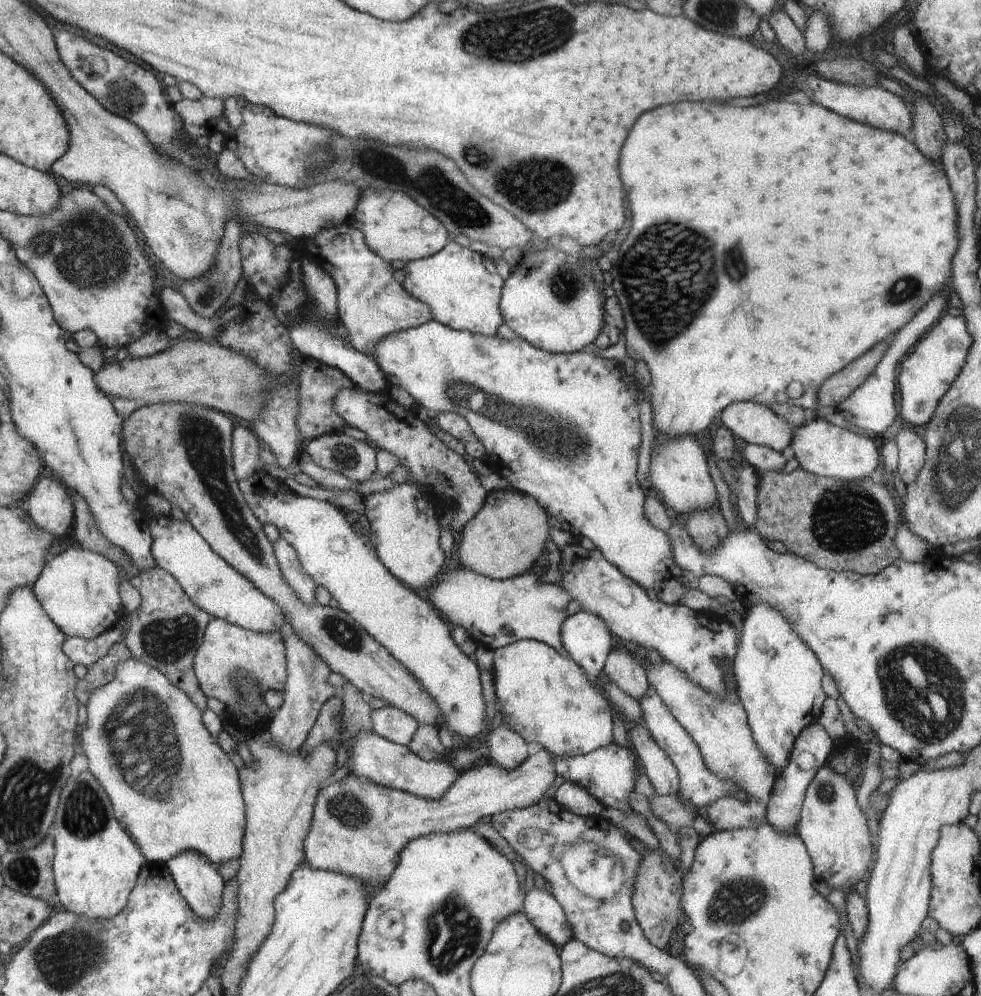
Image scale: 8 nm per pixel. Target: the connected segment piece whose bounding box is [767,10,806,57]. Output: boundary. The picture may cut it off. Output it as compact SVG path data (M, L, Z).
M772 11L767 17L772 30L775 32L775 40L786 48L794 56L803 56L806 54L806 45L803 32L800 31L785 11Z

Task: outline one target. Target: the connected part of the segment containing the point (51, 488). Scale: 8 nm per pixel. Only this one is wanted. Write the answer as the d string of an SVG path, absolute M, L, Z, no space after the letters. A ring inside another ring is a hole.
M44 473L32 492L16 506L24 509L38 527L55 538L54 545L66 535L75 520L71 494L50 473Z

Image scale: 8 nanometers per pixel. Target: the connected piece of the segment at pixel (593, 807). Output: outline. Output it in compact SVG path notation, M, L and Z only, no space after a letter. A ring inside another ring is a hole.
M568 780L556 790L553 798L558 805L581 817L599 816L606 810L606 806L584 787Z

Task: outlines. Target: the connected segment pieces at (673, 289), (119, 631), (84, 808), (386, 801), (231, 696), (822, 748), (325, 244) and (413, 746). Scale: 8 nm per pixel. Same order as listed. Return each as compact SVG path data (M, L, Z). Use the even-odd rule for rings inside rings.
M676 102L660 106L642 114L632 126L628 140L624 140L624 154L620 152L618 172L624 182L630 210L634 212L634 226L620 246L618 260L612 264L612 288L608 288L608 291L616 296L623 312L628 356L636 361L644 360L650 370L654 434L683 437L708 432L716 412L738 401L752 401L768 406L774 402L786 402L791 406L800 406L808 412L809 417L818 417L815 408L822 383L868 352L875 344L906 326L936 293L946 291L944 283L950 280L951 260L959 243L958 220L955 198L942 166L938 167L934 161L925 157L910 137L858 124L823 106L800 106L786 102L770 102L756 108L734 108L728 104L722 104L720 108L718 102ZM798 380L804 388L802 396L790 398L786 390L792 382Z
M120 618L110 630L95 639L66 637L62 643L62 652L75 664L89 669L102 657L105 657L115 644L123 640L123 620Z
M89 770L78 774L63 788L50 832L55 848L53 875L57 908L84 920L112 920L118 916L128 902L140 869L148 862L116 820L106 791Z
M532 749L530 756L520 766L505 769L494 762L485 766L473 766L463 771L458 780L440 800L429 801L417 796L376 784L371 780L353 775L319 790L314 803L312 824L304 841L305 863L315 869L336 871L356 877L367 890L367 896L378 893L383 882L392 876L404 847L414 839L432 833L449 833L474 826L484 816L504 811L525 809L539 803L558 777L552 753L544 749Z
M212 618L208 623L202 644L195 654L193 665L202 692L207 697L216 698L216 700L220 700L222 704L225 704L229 716L232 716L232 714L236 715L236 717L242 715L243 707L245 706L244 703L241 703L237 686L233 681L235 675L244 674L253 677L253 680L262 688L259 690L259 694L262 695L262 698L264 698L264 694L269 689L284 692L285 682L287 681L287 658L285 655L285 644L280 631L257 633L233 625L222 619Z
M815 722L808 725L795 740L793 751L789 756L789 763L783 772L775 778L775 785L772 789L767 804L767 822L778 832L790 833L801 819L801 808L805 797L806 789L812 777L828 764L835 742L828 736L824 727Z
M352 220L324 227L314 237L302 238L302 242L314 262L334 279L338 289L337 316L346 325L349 342L357 351L374 357L375 345L381 338L432 320L428 305L412 298L394 279L391 263L368 248L364 235L352 226Z
M419 724L407 747L425 761L444 760L450 752L442 745L437 728L432 725Z

